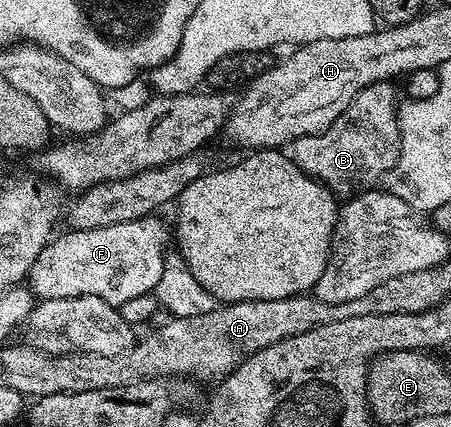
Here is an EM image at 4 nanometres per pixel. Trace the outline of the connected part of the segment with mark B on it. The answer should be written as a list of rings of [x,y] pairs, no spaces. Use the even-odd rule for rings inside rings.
[[[390,82],[369,84],[324,130],[315,136],[305,136],[294,141],[292,159],[304,174],[319,180],[338,198],[353,198],[359,192],[375,187],[378,179],[385,177],[398,161],[402,135],[398,129],[399,97],[394,97],[395,85]]]

